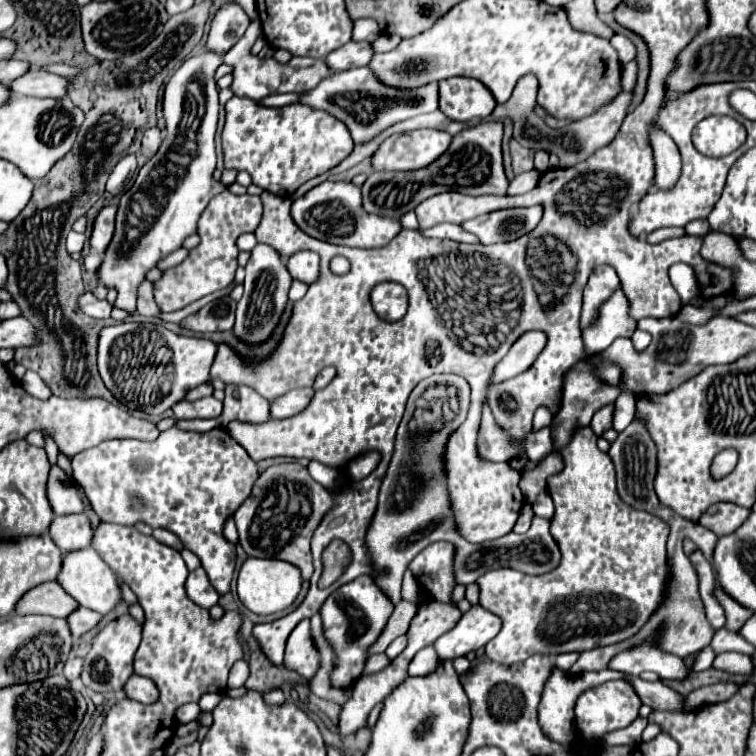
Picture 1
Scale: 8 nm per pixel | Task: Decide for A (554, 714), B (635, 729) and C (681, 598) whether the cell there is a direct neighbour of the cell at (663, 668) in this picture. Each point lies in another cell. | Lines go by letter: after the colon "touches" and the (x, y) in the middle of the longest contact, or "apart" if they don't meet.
A: touches (617, 670)
B: apart
C: touches (673, 654)

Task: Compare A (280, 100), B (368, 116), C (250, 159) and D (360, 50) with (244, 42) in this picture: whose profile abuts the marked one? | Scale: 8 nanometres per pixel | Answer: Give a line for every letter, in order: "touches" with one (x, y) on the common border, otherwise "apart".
A: touches (278, 93)
B: touches (318, 83)
C: touches (245, 97)
D: touches (326, 65)

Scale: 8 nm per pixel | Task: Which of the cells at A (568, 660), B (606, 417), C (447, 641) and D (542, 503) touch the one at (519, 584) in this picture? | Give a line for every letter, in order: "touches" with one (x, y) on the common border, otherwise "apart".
A: touches (566, 652)
B: touches (593, 431)
C: touches (496, 615)
D: touches (553, 502)

